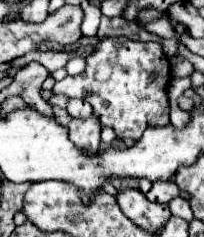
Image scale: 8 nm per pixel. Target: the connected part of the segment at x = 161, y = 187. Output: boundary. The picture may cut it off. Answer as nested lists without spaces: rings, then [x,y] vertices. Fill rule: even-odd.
[[[157,182],[153,188],[145,194],[147,200],[159,202],[159,204],[169,204],[175,196],[179,196],[179,188],[173,182]]]

